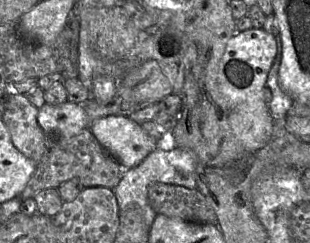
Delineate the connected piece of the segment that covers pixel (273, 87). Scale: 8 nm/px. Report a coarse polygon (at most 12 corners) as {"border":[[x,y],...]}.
{"border":[[275,36],[277,53],[266,83],[272,93],[268,107],[275,121],[285,121],[294,99],[281,88],[278,72],[282,39]]}

